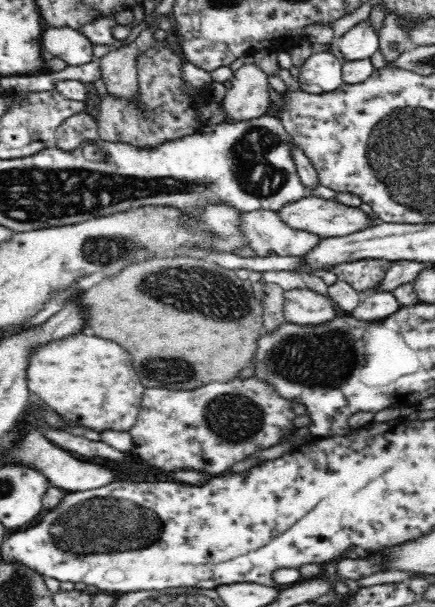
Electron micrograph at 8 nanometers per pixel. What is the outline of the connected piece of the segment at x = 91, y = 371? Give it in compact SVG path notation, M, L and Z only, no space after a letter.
M72 335L29 349L26 369L27 388L44 404L70 421L103 433L106 430L129 431L136 423L144 387L136 377L128 353L100 337Z

